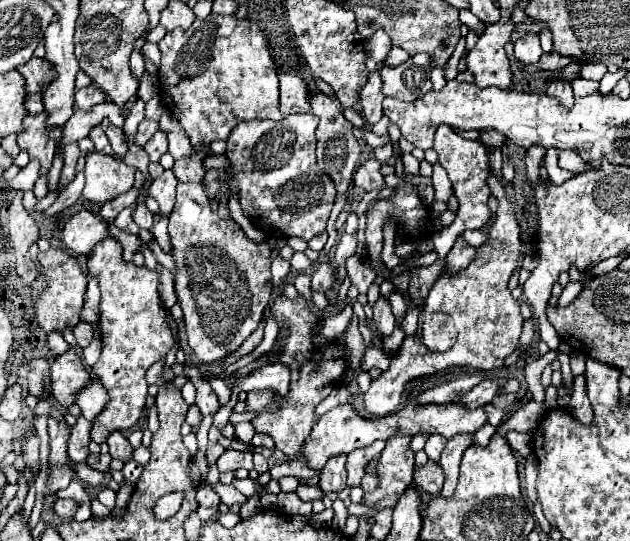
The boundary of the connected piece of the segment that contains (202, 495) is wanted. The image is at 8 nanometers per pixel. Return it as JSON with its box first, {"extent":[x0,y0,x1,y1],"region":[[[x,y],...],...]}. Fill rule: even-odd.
{"extent":[196,483,220,509],"region":[[[202,483],[202,487],[198,487],[196,499],[198,499],[198,503],[202,507],[214,507],[214,509],[218,509],[218,505],[220,505],[220,497],[216,495],[216,491],[208,483]]]}

